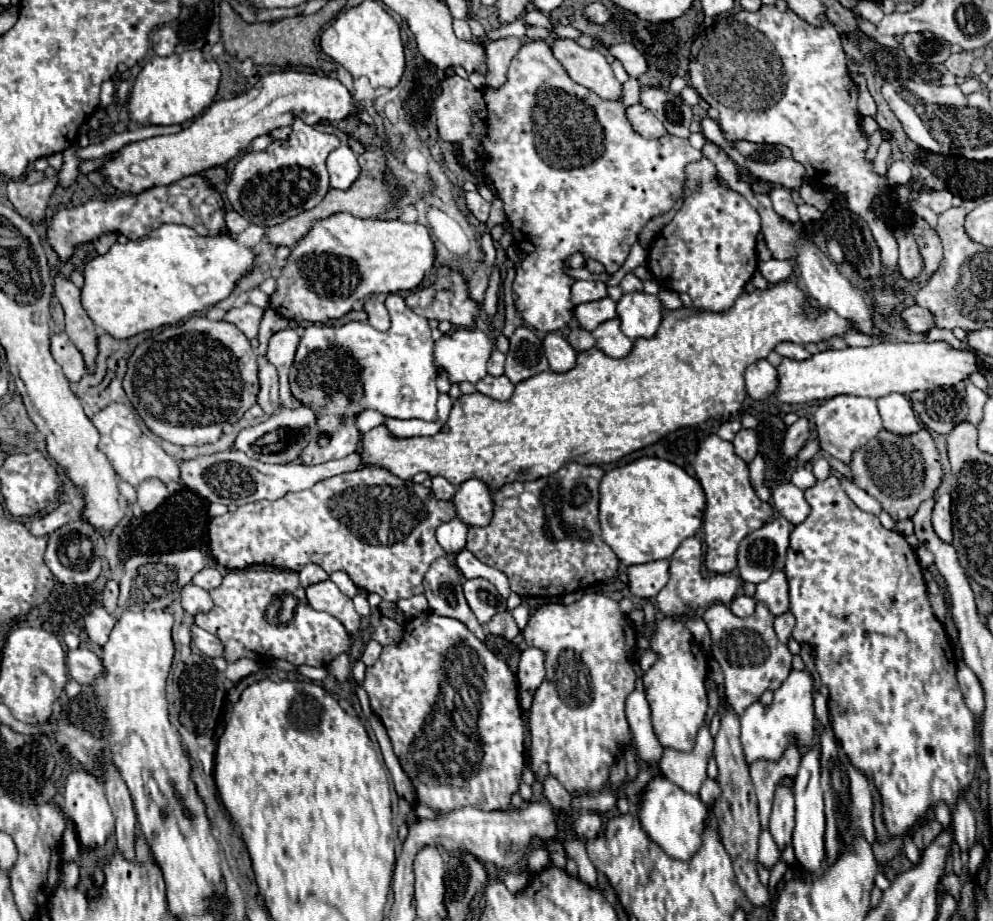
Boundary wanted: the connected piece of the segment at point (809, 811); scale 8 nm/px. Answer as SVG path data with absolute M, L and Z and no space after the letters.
M812 744L806 754L802 756L802 764L794 782L794 798L796 798L796 828L794 828L794 852L796 860L808 870L808 872L820 872L822 862L826 858L824 852L824 796L820 788L820 770L818 770L818 744Z

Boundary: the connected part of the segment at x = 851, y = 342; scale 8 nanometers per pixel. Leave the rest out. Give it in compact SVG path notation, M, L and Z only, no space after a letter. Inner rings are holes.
M848 330L848 332L844 332L840 338L842 338L848 346L870 346L872 342L876 342L876 340L872 340L870 336L860 334L858 330Z

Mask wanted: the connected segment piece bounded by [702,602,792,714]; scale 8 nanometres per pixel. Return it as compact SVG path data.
M762 604L748 618L738 618L728 606L708 606L704 612L704 622L712 632L712 656L724 670L726 676L726 698L732 708L742 714L750 704L758 702L764 690L776 690L792 670L792 652L786 644L778 642L772 622L774 616Z

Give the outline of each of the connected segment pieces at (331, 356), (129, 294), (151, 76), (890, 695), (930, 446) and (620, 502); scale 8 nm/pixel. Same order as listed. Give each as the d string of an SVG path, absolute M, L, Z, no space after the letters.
M400 294L386 298L386 310L392 318L388 332L378 332L366 322L348 322L344 326L310 324L302 330L290 370L290 390L300 402L316 408L318 430L330 438L326 446L318 446L318 440L312 440L300 458L304 464L322 464L356 452L358 428L354 420L340 422L344 414L354 416L374 408L388 418L436 420L438 372L432 358L434 340L428 320L414 314Z
M164 224L148 236L126 244L114 242L102 256L84 266L82 308L90 320L114 338L156 330L166 324L178 324L190 314L224 300L238 278L250 272L252 250L234 242L232 236L200 236L188 226Z
M188 50L182 54L154 56L136 76L136 82L128 96L128 114L136 124L184 124L202 114L214 100L220 80L220 68L214 60L204 62L200 50Z
M830 476L824 482L816 482L816 486L808 488L804 494L806 494L808 504L812 506L812 512L790 534L790 550L788 550L786 568L784 568L784 572L788 576L788 584L790 584L790 604L792 604L790 612L796 618L792 638L802 642L802 644L810 644L814 648L818 674L822 678L822 684L828 686L828 710L830 710L830 722L832 722L834 736L840 740L840 744L842 744L844 752L848 754L850 762L854 764L854 768L858 768L860 772L864 772L868 778L874 780L874 784L882 796L884 822L888 826L888 832L892 836L904 836L904 834L910 834L918 826L920 818L926 814L926 810L930 806L936 806L936 802L942 802L942 800L948 802L948 806L952 806L956 802L956 798L960 796L960 792L964 792L968 788L968 784L972 782L974 770L976 770L974 714L966 708L962 692L958 688L954 652L950 648L946 630L942 632L944 626L936 620L932 606L928 602L926 582L922 578L922 568L918 564L916 550L908 546L908 542L904 540L902 534L898 534L894 530L886 530L880 524L878 516L860 510L848 498L848 494L842 490L840 480L836 476Z
M880 430L866 446L854 450L850 470L852 482L874 496L894 522L912 518L920 502L930 498L942 480L940 452L936 448L934 436L928 430L918 430L908 436Z
M642 456L604 474L600 482L600 526L602 540L626 566L664 560L702 526L706 494L702 484L684 468Z

